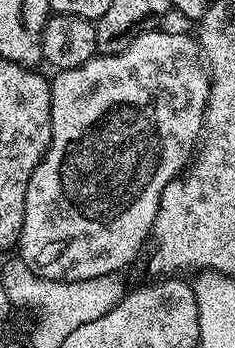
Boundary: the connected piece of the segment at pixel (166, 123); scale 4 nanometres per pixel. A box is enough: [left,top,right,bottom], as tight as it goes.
[17,29,211,282]

